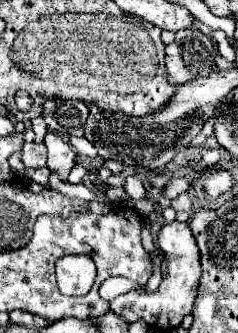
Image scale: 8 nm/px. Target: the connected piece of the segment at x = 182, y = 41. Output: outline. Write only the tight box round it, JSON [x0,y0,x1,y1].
[166,29,216,85]

